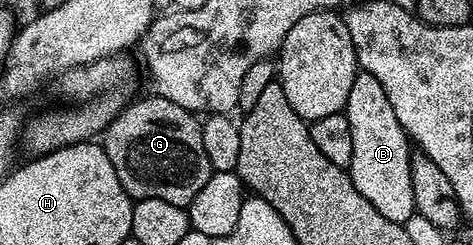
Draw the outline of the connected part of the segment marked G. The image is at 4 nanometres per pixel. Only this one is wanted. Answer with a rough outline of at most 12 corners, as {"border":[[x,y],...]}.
{"border":[[154,93],[102,149],[132,200],[186,207],[212,173],[200,120]]}

